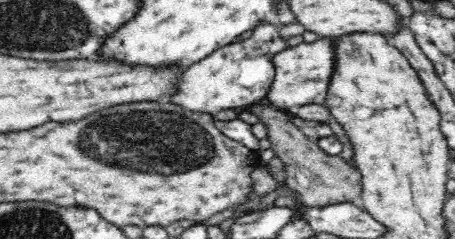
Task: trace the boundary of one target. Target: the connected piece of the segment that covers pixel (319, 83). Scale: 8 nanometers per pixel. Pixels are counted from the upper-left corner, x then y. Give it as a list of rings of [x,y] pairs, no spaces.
[[[321,38],[314,43],[302,42],[295,47],[288,47],[273,55],[273,66],[275,66],[275,77],[266,98],[272,106],[288,114],[305,105],[324,105],[329,85],[329,77],[335,65],[335,54],[331,46],[332,38]]]

